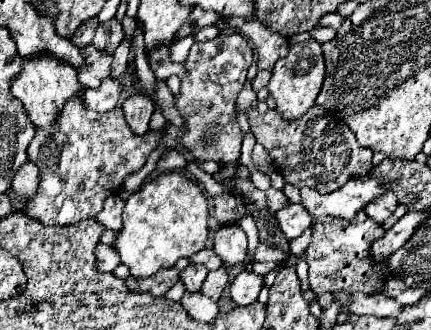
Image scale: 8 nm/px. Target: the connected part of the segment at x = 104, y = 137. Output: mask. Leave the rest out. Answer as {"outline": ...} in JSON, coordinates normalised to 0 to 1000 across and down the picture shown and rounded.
{"outline":[[[165,297],[165,309],[155,309],[155,321],[146,327],[146,345],[137,345],[128,406],[100,406],[100,394],[86,394],[86,406],[63,455],[67,485],[77,497],[86,497],[86,509],[90,509],[90,576],[39,642],[58,648],[67,661],[86,661],[104,685],[132,685],[132,691],[220,655],[239,630],[244,600],[281,582],[290,539],[336,503],[346,467],[374,430],[374,412],[378,412],[374,400],[341,400],[332,412],[309,406],[290,370],[281,327],[267,327],[258,339],[239,339],[239,345],[220,345],[216,333],[202,333],[193,321],[188,297]]]}

